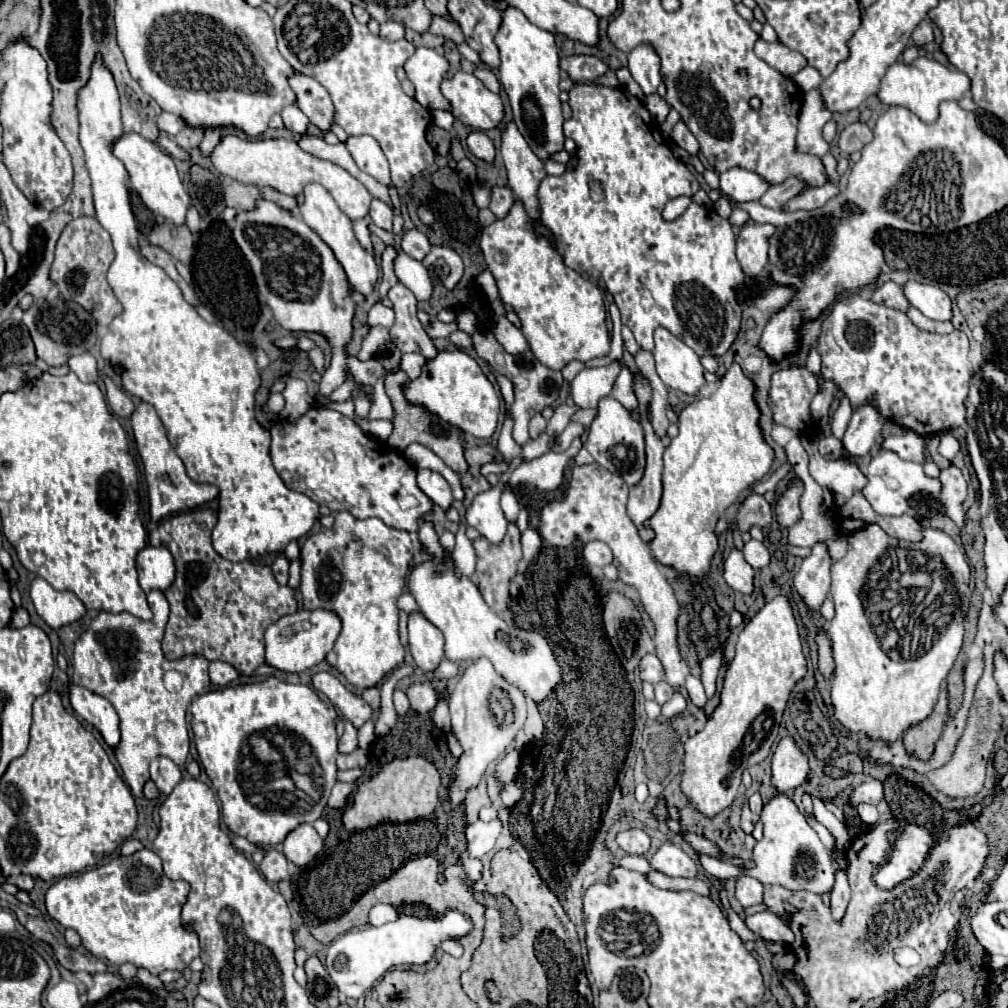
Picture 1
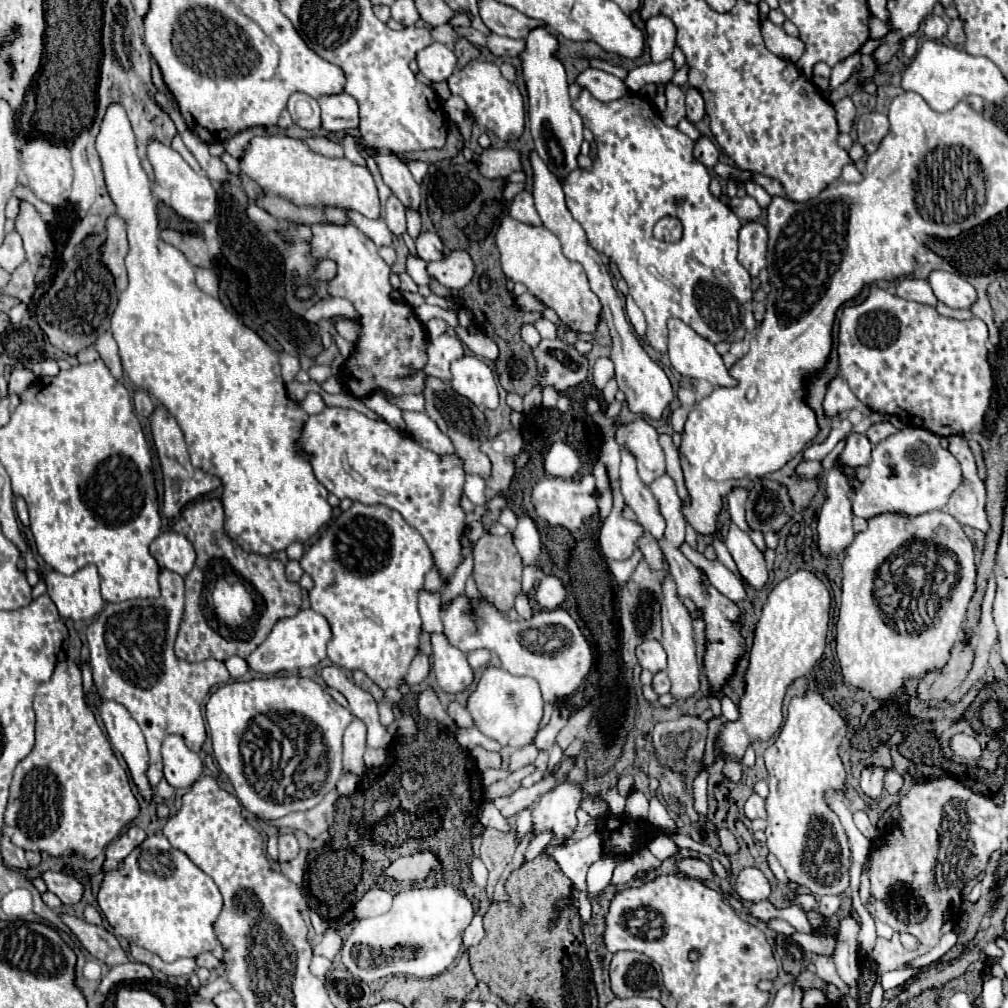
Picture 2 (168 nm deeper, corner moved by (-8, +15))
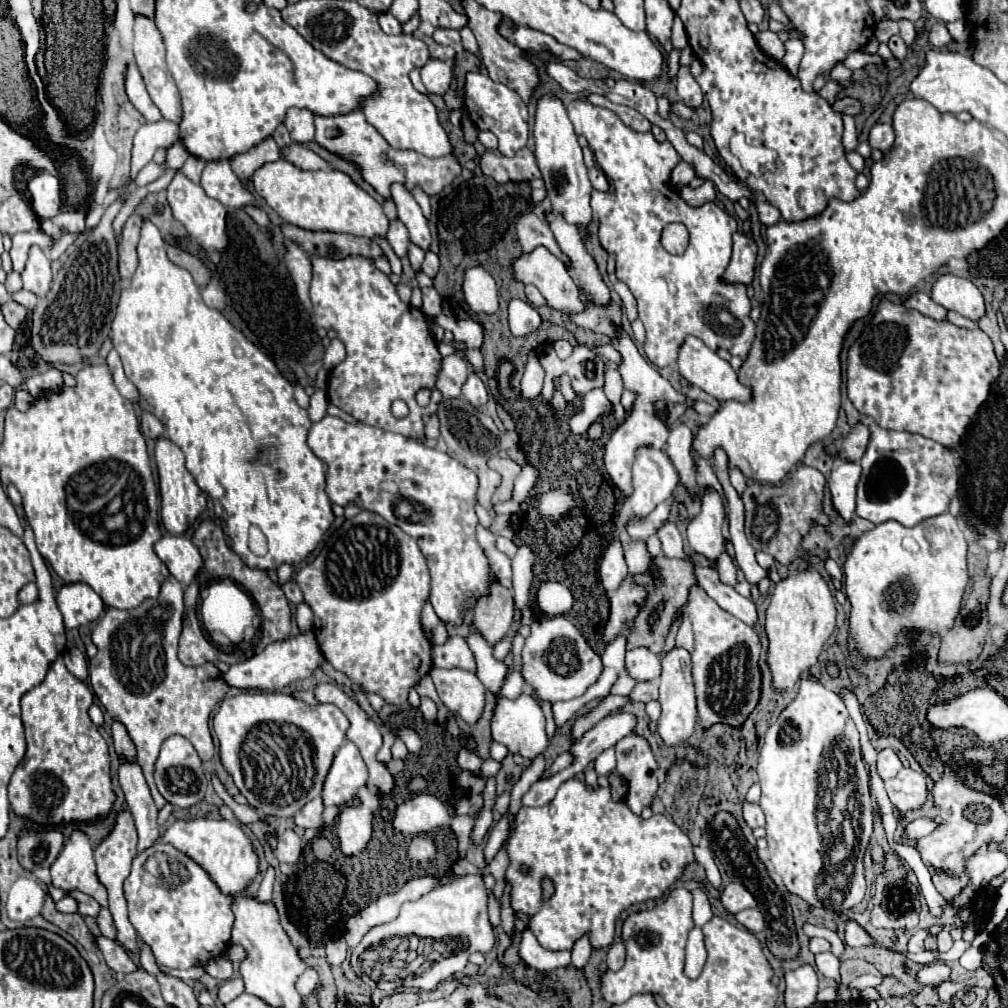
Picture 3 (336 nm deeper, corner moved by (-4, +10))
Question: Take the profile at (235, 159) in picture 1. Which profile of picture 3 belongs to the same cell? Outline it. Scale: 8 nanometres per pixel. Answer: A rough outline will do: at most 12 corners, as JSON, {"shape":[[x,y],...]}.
{"shape":[[261,165],[251,181],[283,221],[363,237],[389,219],[343,171]]}

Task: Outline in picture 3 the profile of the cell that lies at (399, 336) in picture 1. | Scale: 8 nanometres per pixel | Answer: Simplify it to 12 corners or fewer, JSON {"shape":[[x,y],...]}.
{"shape":[[459,353],[441,359],[437,389],[443,397],[461,395],[467,363]]}

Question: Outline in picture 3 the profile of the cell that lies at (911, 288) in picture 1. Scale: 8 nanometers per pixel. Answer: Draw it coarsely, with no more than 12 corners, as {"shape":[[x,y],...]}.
{"shape":[[941,275],[931,299],[973,321],[985,315],[969,279]]}

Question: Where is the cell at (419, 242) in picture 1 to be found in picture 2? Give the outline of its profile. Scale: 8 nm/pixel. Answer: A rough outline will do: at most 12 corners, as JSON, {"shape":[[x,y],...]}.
{"shape":[[435,232],[417,238],[417,254],[425,262],[443,258],[443,244]]}

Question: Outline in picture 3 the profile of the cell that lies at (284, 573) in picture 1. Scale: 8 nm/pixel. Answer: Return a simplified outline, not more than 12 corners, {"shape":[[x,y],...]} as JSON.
{"shape":[[295,581],[283,583],[285,597],[291,603],[303,601],[303,593]]}

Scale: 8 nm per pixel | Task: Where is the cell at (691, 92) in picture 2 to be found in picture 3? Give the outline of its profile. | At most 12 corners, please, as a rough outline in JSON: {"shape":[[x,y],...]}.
{"shape":[[689,67],[677,73],[677,93],[681,101],[699,109],[703,93],[691,77]]}

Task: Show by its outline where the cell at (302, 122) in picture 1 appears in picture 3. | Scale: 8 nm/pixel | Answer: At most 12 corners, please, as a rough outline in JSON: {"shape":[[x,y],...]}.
{"shape":[[291,107],[285,127],[295,143],[313,141],[309,109]]}

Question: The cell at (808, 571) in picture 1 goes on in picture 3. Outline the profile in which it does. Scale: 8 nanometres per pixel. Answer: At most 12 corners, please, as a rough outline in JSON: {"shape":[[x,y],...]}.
{"shape":[[861,465],[833,467],[827,487],[835,511],[853,521]]}

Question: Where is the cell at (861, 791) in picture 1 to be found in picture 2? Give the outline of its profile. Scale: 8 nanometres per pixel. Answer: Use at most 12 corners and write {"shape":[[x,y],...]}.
{"shape":[[897,770],[885,776],[885,790],[897,794],[903,788],[903,776]]}

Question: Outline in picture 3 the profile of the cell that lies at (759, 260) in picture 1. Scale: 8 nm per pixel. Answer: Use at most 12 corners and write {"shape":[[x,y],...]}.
{"shape":[[737,231],[725,279],[749,285],[757,245]]}

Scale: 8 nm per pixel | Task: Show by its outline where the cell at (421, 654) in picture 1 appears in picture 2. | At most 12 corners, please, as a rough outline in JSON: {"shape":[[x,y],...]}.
{"shape":[[431,634],[433,674],[449,694],[473,684],[467,656]]}

